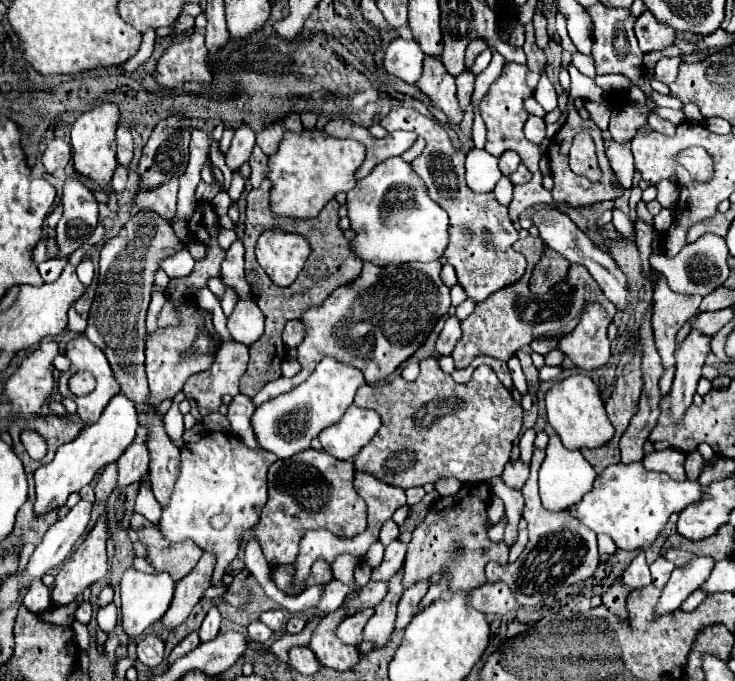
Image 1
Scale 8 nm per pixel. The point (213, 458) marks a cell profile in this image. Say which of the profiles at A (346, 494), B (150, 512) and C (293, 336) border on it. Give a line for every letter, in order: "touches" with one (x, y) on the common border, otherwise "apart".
A: touches (267, 495)
B: touches (160, 516)
C: apart

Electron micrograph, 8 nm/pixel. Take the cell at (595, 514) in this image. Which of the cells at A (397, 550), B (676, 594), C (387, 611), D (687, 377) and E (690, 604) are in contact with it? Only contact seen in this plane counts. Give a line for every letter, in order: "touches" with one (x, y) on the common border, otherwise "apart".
A: apart
B: apart
C: apart
D: apart
E: apart

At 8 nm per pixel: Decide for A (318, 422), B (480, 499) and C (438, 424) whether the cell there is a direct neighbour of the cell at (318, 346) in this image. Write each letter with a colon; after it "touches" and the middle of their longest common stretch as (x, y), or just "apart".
A: touches (312, 372)
B: apart
C: touches (376, 383)

